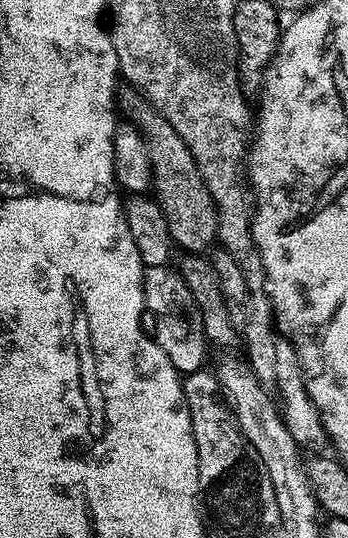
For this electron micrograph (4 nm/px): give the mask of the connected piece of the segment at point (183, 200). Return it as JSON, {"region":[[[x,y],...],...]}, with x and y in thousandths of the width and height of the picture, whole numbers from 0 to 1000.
{"region":[[[359,167],[342,178],[342,201],[374,232],[402,245],[428,281],[428,299],[440,310],[437,355],[445,370],[463,381],[468,398],[486,414],[506,459],[543,472],[589,472],[609,454],[626,452],[624,442],[624,385],[595,353],[595,338],[583,338],[583,323],[572,323],[572,309],[560,309],[560,294],[503,249],[503,234],[480,227],[428,188],[391,167]]]}

